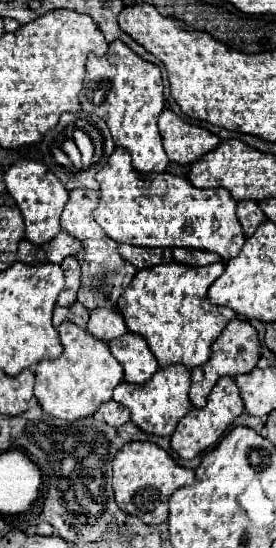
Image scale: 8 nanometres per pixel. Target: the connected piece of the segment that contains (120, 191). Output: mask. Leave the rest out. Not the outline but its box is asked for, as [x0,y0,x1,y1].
[94,148,246,260]

